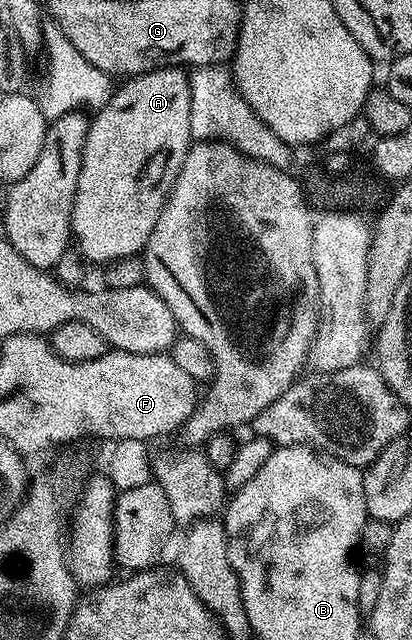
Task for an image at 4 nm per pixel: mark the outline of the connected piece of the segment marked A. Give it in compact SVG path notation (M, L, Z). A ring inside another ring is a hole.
M181 66L157 67L143 75L127 78L110 100L90 119L88 137L82 150L82 168L76 185L74 208L70 218L72 243L87 264L109 265L137 256L146 246L156 217L166 200L166 192L190 151L188 125L190 112L190 76Z

